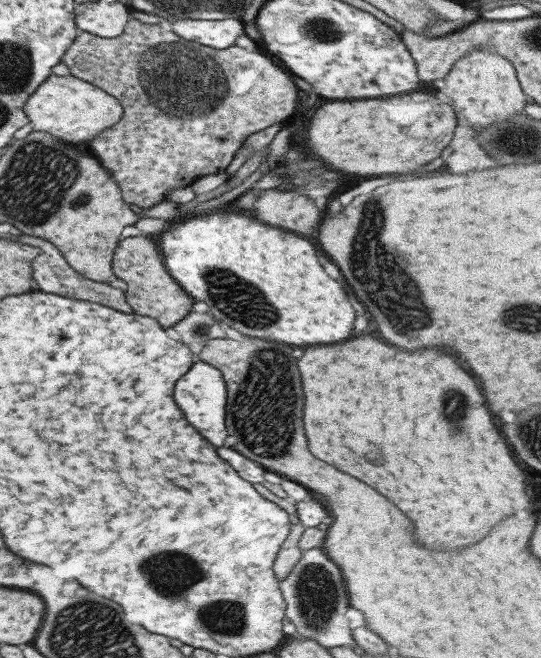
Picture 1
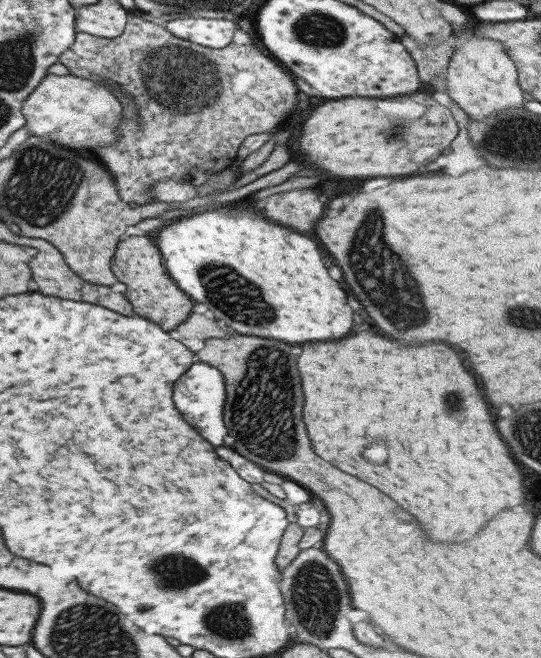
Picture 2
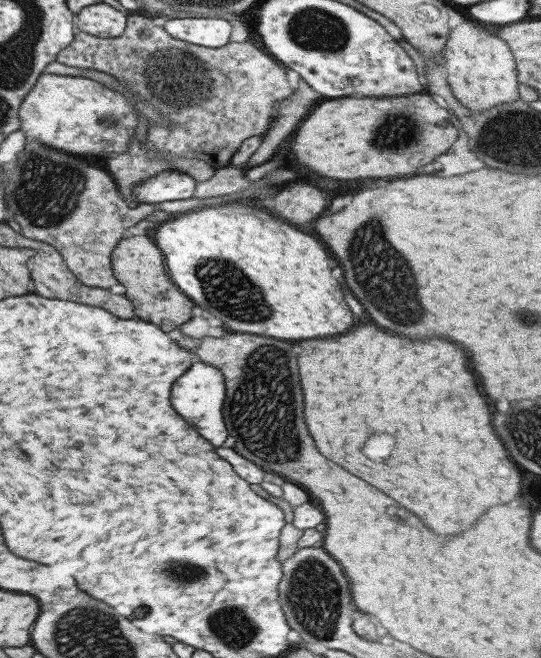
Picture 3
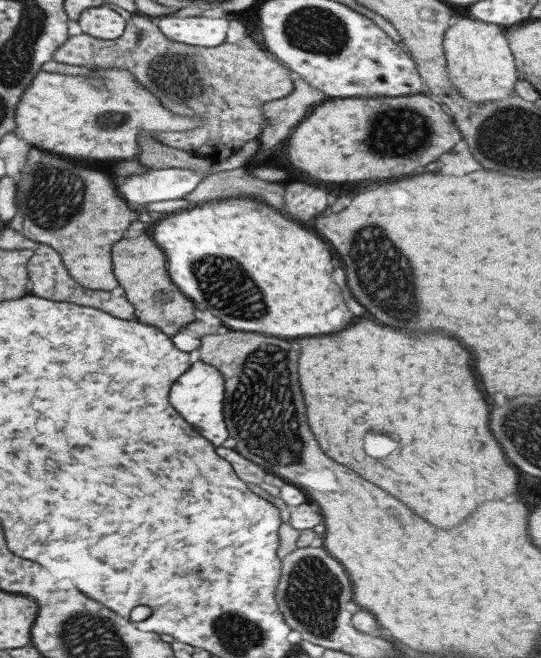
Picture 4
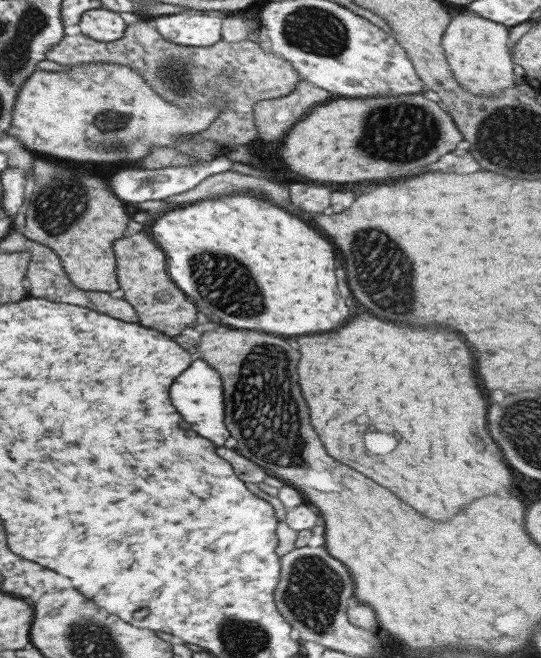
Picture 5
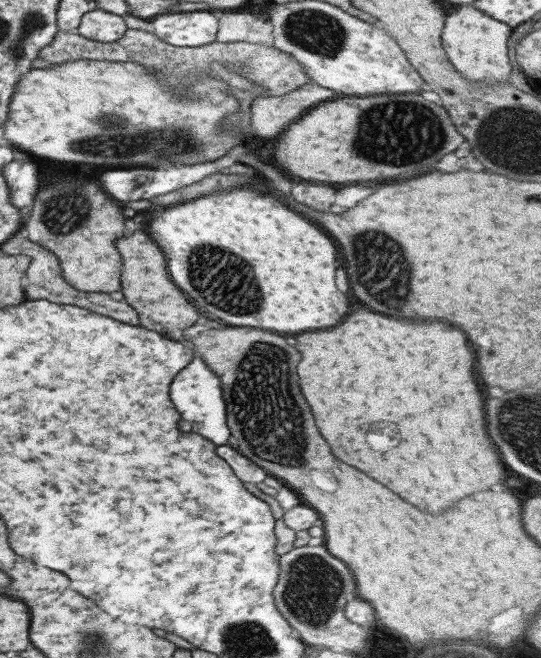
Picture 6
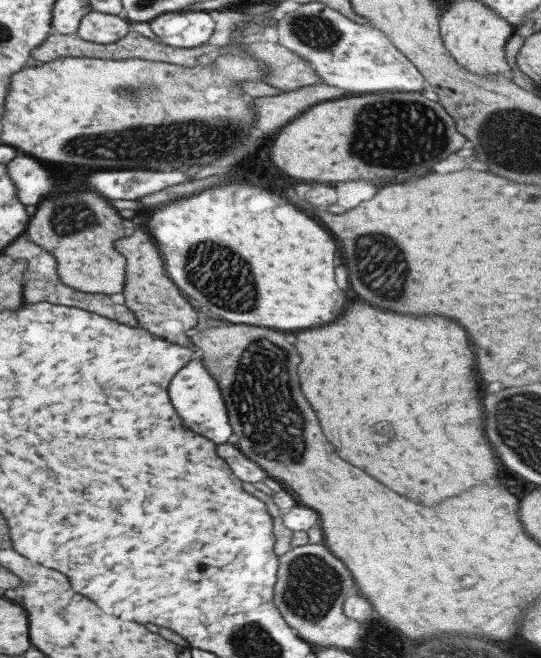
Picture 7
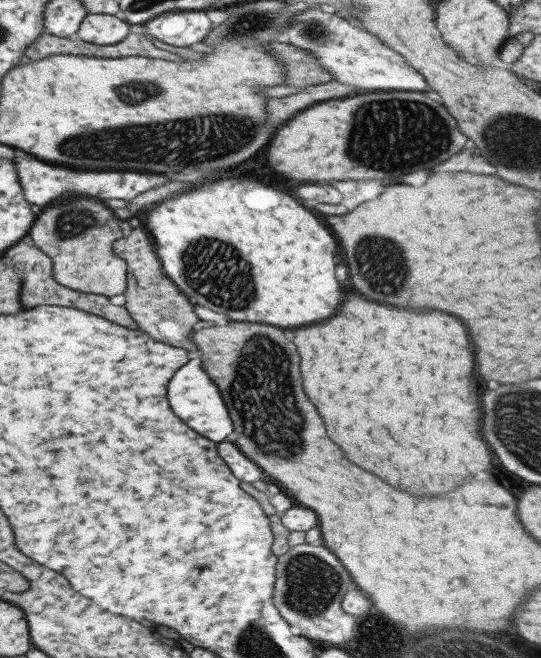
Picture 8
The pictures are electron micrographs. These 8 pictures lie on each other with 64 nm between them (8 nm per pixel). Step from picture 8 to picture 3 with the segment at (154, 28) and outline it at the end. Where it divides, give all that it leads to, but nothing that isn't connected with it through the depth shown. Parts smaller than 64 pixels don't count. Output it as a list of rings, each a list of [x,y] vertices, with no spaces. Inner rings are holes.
[[[170,15],[162,28],[173,39],[191,45],[219,48],[229,42],[232,19],[211,16],[178,18]]]

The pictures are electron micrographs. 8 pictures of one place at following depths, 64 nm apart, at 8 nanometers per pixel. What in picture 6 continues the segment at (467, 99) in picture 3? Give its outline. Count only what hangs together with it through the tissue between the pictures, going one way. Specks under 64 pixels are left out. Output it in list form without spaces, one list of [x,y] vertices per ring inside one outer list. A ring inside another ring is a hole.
[[[465,3],[455,5],[455,8],[445,15],[440,43],[447,60],[455,70],[464,78],[477,82],[478,86],[489,88],[493,84],[507,82],[511,70],[507,56],[507,39],[511,33],[512,28],[507,24],[489,17],[470,3]]]

